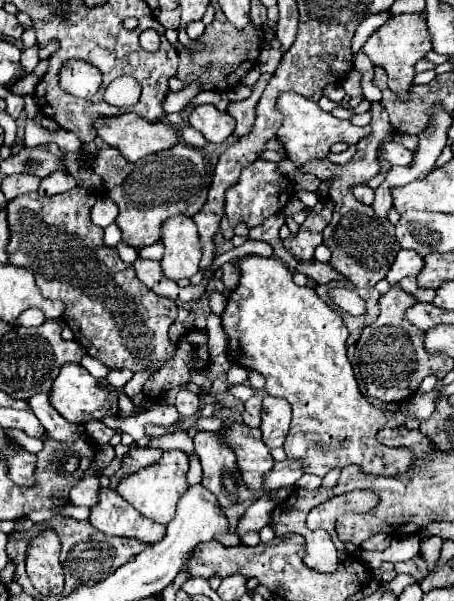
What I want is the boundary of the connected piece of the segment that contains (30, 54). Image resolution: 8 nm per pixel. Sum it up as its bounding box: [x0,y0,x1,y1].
[21,45,39,73]

